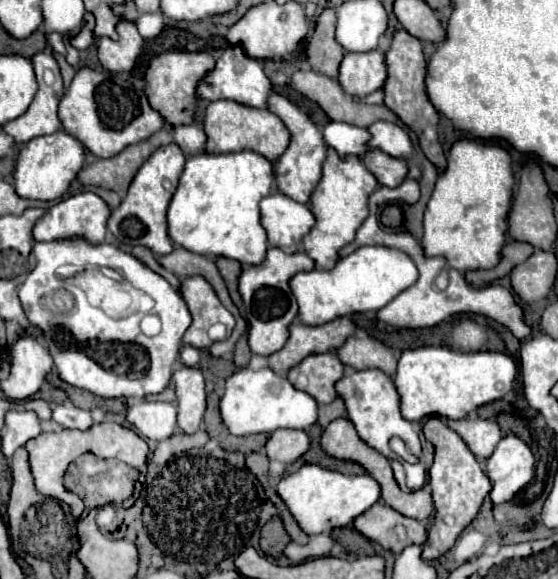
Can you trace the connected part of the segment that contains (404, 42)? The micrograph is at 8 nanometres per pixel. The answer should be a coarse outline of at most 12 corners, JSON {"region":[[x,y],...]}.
{"region":[[397,32],[385,54],[385,106],[445,170],[439,112],[421,42]]}

